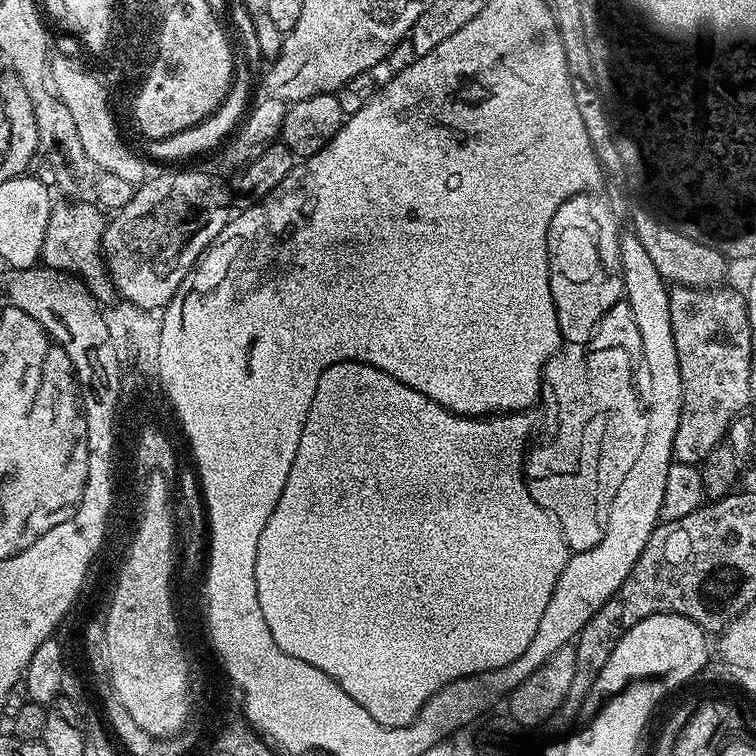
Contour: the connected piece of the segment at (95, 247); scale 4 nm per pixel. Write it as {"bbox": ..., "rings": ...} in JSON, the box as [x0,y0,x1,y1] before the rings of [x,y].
{"bbox":[40,202,118,306],"rings":[[[78,202],[53,203],[50,222],[46,222],[46,238],[42,238],[40,260],[43,267],[56,268],[60,272],[69,272],[92,291],[95,300],[108,306],[118,293],[112,283],[111,274],[103,254],[103,232],[106,216],[95,203],[74,204]]]}

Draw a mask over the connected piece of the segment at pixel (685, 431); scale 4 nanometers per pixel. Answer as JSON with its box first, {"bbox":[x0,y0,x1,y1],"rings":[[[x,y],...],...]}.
{"bbox":[670,312,754,465],"rings":[[[670,312],[674,350],[678,350],[678,370],[682,374],[682,414],[678,422],[678,434],[674,434],[672,454],[677,461],[699,465],[727,437],[730,422],[747,409],[744,407],[747,406],[748,399],[753,399],[750,374],[754,370],[754,334],[750,330],[748,312],[692,312],[692,316],[696,316],[696,320],[688,324],[688,320],[680,316],[680,312]]]}

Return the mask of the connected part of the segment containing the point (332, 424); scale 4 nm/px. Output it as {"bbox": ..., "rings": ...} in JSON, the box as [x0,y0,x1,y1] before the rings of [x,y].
{"bbox":[252,360,570,728],"rings":[[[337,360],[324,373],[316,377],[316,389],[314,398],[308,402],[308,413],[306,422],[300,425],[300,441],[298,450],[292,455],[290,466],[290,478],[286,478],[286,486],[282,490],[282,498],[278,498],[278,506],[274,506],[274,514],[270,514],[270,522],[262,529],[258,538],[258,550],[254,554],[252,566],[252,578],[258,586],[258,606],[262,606],[262,618],[266,618],[266,626],[270,626],[270,634],[274,642],[279,643],[279,649],[290,654],[292,658],[298,658],[302,662],[310,662],[310,666],[319,668],[327,673],[332,681],[344,688],[343,695],[349,700],[356,702],[375,722],[386,728],[405,728],[410,726],[420,715],[420,711],[428,704],[429,698],[438,690],[442,690],[450,682],[461,680],[467,676],[479,676],[482,672],[489,672],[495,668],[506,666],[514,662],[534,642],[534,634],[538,634],[538,622],[542,622],[542,613],[546,611],[546,602],[550,602],[550,594],[554,594],[554,586],[558,586],[558,578],[566,566],[570,549],[566,538],[562,534],[560,525],[549,512],[530,494],[524,478],[524,462],[526,453],[529,451],[529,444],[526,442],[526,434],[521,428],[527,411],[505,412],[491,416],[455,416],[450,408],[438,406],[436,400],[431,400],[427,392],[414,390],[412,385],[398,382],[396,376],[386,374],[383,368],[376,368],[370,362],[362,360]]]}

